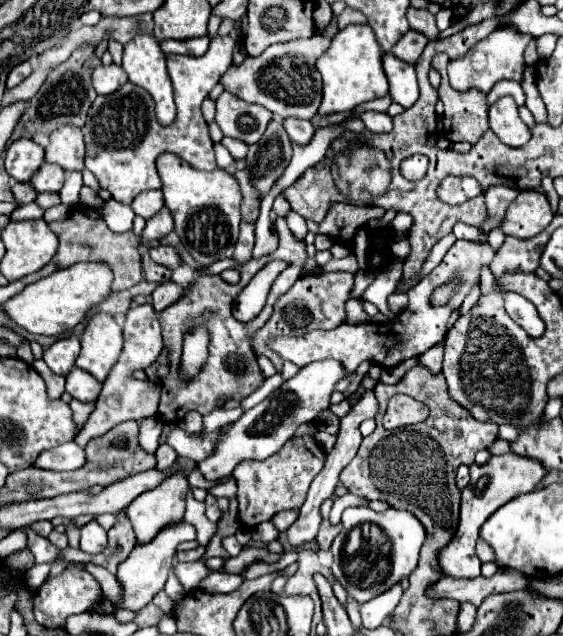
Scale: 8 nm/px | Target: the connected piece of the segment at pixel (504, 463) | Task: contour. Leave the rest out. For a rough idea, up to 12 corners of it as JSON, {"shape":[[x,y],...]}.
{"shape":[[514,452],[470,466],[442,574],[480,576],[480,526],[546,468]]}

